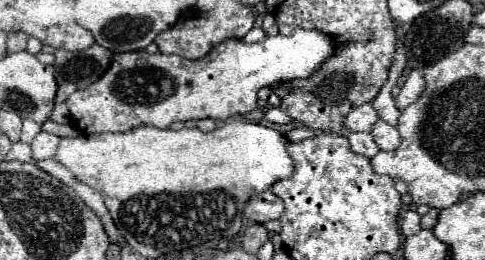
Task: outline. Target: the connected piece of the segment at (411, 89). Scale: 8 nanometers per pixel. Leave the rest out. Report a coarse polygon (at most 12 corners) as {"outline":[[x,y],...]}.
{"outline":[[418,72],[406,78],[396,106],[404,110],[420,96],[424,80]]}

